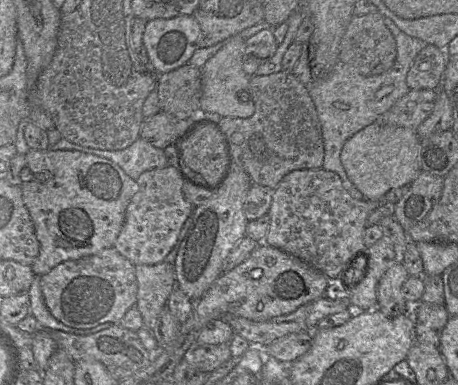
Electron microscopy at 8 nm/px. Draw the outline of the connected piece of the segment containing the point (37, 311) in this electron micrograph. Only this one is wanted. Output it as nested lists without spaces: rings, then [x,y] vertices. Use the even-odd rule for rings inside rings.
[[[34,275],[34,279],[27,292],[30,300],[30,313],[37,320],[41,329],[60,330],[75,335],[90,335],[109,328],[113,323],[100,324],[91,329],[76,329],[58,321],[45,305],[43,294],[40,288],[40,275]]]

